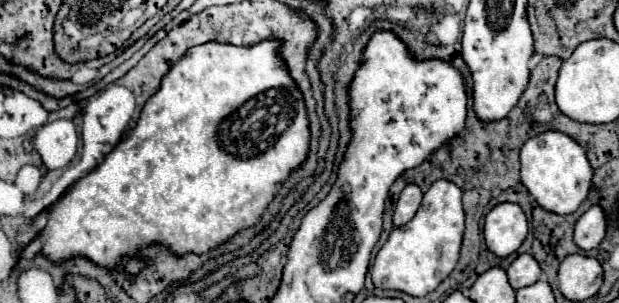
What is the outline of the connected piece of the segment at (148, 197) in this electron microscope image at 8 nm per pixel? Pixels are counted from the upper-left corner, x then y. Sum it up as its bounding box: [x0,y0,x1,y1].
[38,38,310,270]

